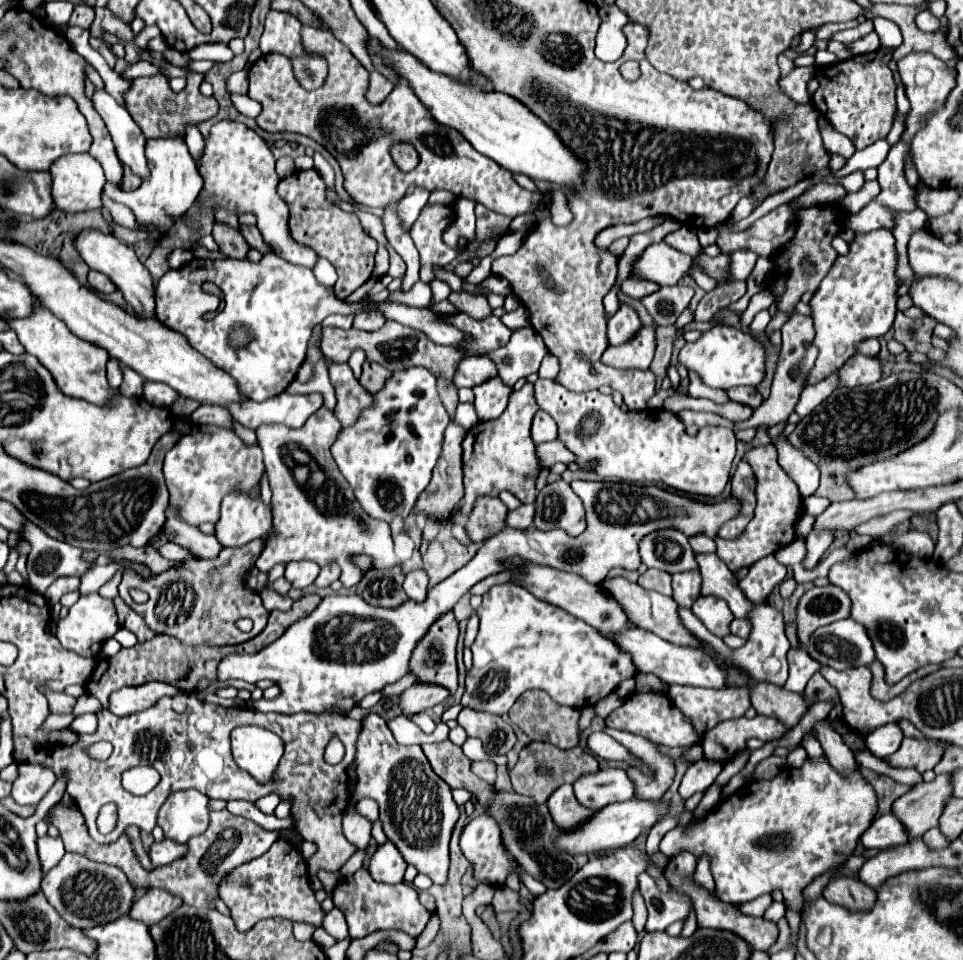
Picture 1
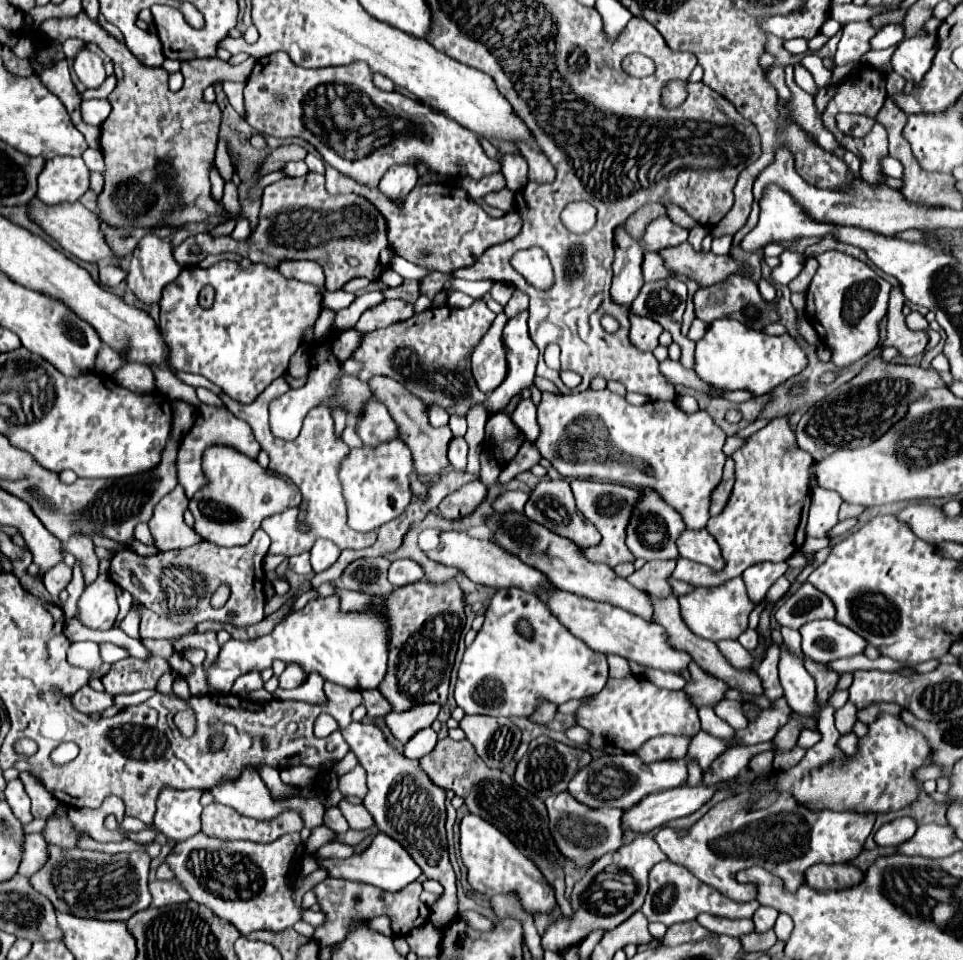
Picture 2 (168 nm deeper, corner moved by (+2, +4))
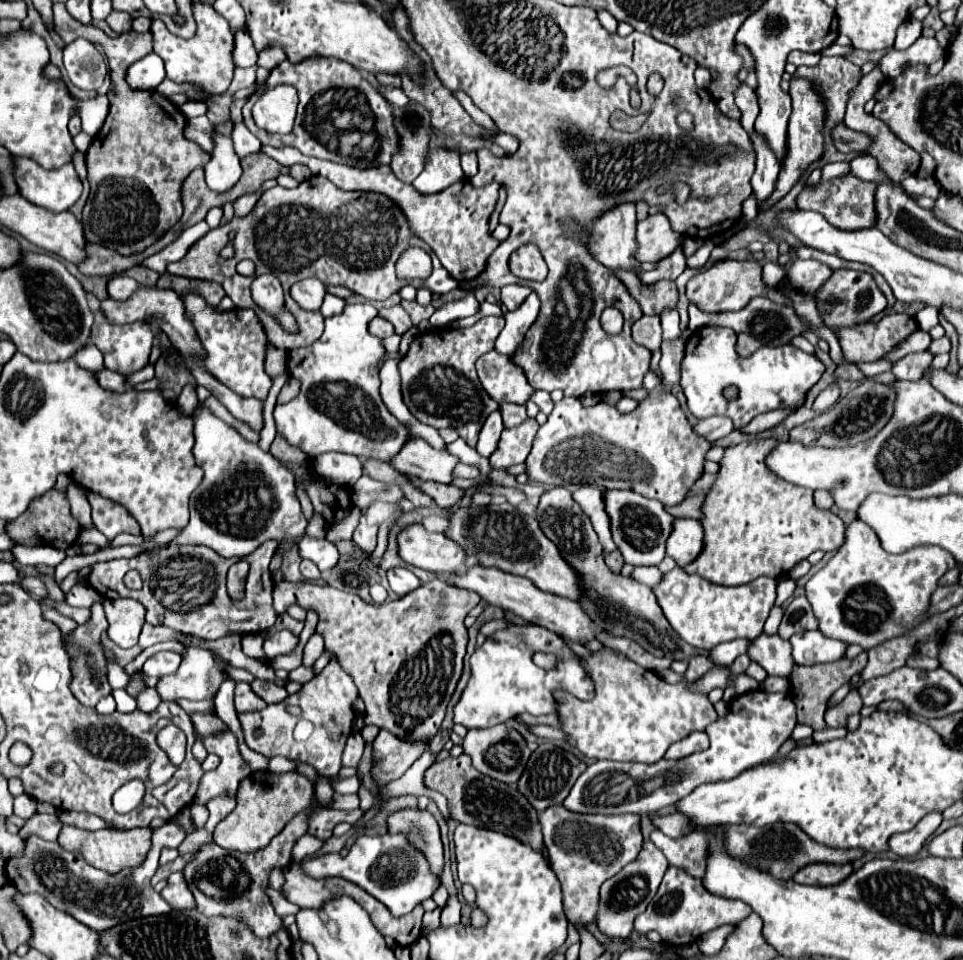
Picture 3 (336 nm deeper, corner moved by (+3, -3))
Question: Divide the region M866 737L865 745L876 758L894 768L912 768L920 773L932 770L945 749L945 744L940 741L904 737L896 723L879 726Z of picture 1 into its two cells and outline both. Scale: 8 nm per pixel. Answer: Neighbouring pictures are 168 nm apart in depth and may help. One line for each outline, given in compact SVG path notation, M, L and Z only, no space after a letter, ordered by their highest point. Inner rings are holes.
M896 723L884 724L864 739L865 745L876 758L883 759L899 750L904 740L903 731Z
M904 737L899 750L882 760L894 768L912 768L924 773L937 765L944 749L945 744L940 741Z

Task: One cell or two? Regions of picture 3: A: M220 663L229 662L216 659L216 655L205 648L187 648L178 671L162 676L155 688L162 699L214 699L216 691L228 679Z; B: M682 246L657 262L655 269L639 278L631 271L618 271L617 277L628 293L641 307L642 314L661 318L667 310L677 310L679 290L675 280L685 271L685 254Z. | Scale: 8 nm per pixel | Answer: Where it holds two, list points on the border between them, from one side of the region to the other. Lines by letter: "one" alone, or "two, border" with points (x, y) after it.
A: one
B: two, border (638, 278), (644, 283), (653, 283), (663, 279), (674, 281)

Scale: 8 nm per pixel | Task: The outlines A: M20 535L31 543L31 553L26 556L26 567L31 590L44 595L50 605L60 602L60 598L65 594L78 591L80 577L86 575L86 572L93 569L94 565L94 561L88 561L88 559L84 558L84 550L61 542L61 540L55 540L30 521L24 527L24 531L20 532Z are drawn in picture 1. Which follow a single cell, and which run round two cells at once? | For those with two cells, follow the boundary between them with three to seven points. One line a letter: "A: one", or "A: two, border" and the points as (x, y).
A: two, border (79, 577), (65, 575), (55, 579), (46, 588), (44, 594)

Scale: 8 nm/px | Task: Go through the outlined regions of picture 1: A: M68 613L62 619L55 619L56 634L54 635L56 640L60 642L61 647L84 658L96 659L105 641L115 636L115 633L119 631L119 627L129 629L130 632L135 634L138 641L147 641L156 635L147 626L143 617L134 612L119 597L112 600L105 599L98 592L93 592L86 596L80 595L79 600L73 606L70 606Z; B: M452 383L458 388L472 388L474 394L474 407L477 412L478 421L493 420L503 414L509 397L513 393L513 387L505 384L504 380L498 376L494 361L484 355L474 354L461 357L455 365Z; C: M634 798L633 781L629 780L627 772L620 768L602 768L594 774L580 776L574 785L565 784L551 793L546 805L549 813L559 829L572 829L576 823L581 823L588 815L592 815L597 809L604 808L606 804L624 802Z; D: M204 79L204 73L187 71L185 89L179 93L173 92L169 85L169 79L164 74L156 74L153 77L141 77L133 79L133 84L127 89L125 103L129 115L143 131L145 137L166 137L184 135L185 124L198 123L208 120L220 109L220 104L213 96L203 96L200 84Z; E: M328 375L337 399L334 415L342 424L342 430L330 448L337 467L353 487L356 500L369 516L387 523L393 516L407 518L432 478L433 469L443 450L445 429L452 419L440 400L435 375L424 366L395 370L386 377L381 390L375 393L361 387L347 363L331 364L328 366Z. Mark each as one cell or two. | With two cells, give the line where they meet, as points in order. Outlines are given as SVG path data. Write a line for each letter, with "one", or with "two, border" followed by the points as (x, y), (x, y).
A: two, border (113, 599), (112, 602), (120, 626)
B: two, border (497, 375), (489, 376), (472, 387)
C: two, border (574, 785), (575, 799), (592, 812)
D: one
E: two, border (372, 393), (369, 403), (357, 413), (357, 417), (353, 422), (342, 427)

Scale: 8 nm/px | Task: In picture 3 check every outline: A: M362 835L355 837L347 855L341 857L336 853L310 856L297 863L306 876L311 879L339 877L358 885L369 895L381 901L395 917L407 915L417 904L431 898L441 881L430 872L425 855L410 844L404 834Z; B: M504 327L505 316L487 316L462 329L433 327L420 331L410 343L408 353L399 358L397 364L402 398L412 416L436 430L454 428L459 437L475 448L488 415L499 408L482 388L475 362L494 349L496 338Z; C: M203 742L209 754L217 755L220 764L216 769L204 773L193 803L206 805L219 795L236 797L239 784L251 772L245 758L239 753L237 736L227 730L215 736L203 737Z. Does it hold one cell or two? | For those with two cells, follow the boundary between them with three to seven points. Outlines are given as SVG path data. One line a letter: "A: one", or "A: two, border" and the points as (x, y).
A: one
B: one
C: one

